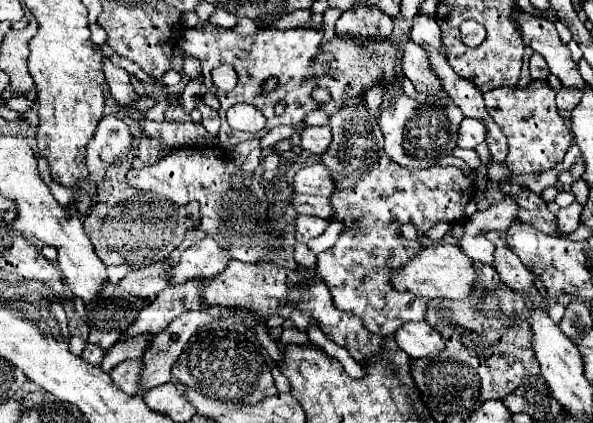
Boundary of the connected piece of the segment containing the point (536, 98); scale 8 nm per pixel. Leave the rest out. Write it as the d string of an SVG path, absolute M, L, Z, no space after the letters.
M530 82L522 90L490 90L484 94L484 102L488 114L494 118L494 122L502 128L502 132L508 138L506 164L512 170L512 174L552 170L556 164L564 160L572 144L572 132L558 116L554 104L554 90L548 86L548 82Z

